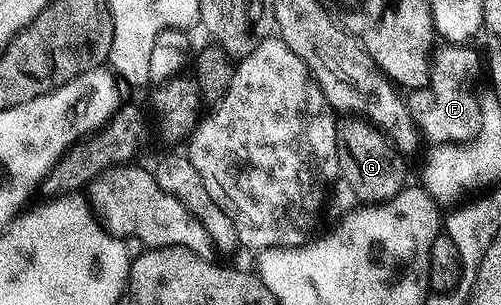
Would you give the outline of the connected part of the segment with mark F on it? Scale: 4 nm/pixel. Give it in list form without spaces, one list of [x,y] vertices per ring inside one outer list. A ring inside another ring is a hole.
[[[461,44],[436,47],[431,58],[430,84],[410,93],[409,107],[415,125],[426,139],[431,139],[432,145],[466,144],[479,132],[481,96],[475,93],[475,83],[479,72],[481,76],[481,56],[471,48]]]

